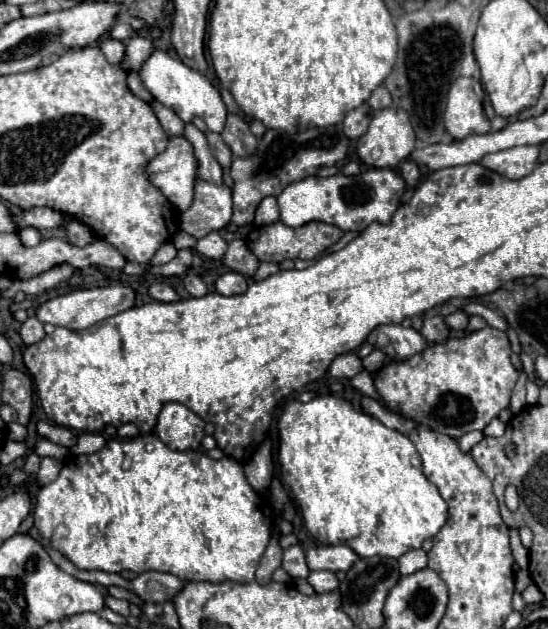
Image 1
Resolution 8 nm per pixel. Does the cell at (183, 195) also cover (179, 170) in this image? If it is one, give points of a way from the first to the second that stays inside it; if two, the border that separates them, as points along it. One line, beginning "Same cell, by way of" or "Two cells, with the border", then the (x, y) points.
Same cell, by way of (183, 184)

